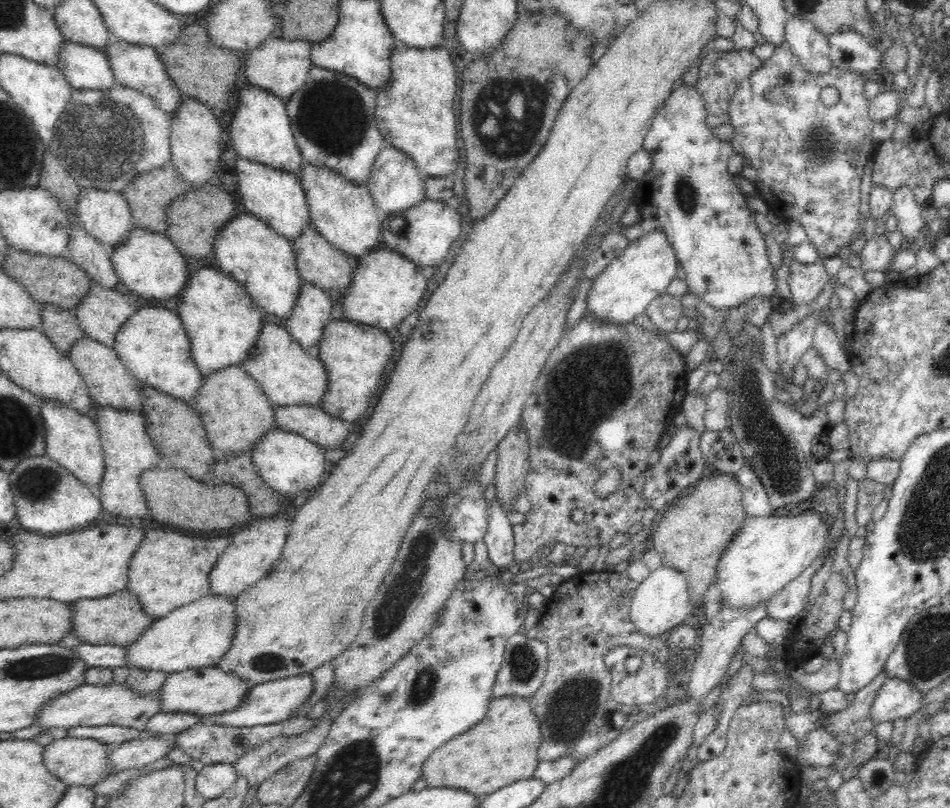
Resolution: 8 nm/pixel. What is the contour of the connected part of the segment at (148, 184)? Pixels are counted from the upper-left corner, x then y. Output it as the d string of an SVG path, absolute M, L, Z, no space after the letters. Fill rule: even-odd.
M170 161L160 168L138 175L121 193L129 204L134 226L164 235L168 228L166 207L176 197L183 197L190 190L190 185L176 172L174 163Z

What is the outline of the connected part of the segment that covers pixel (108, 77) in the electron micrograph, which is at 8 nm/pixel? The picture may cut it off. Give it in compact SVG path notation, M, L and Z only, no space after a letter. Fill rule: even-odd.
M65 42L59 50L57 68L73 90L110 92L116 84L104 50Z

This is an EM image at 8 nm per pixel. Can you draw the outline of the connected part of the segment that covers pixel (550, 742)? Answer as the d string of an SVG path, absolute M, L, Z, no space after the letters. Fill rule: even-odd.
M610 568L591 573L576 573L568 580L561 582L553 596L549 598L544 613L536 625L535 638L546 645L548 651L548 664L544 681L540 688L528 698L534 716L538 716L540 722L540 746L538 746L538 762L558 760L562 757L572 757L584 760L590 755L596 754L603 746L610 744L619 734L630 730L637 722L642 722L656 712L662 712L668 708L666 697L659 698L654 704L646 706L624 706L617 704L610 696L611 674L604 664L604 656L616 646L633 646L643 648L651 652L659 662L668 662L675 658L674 652L668 649L664 639L642 634L630 618L631 602L634 590L638 582L628 578L625 572L615 572ZM620 710L628 714L625 725L616 729L611 723L611 715Z

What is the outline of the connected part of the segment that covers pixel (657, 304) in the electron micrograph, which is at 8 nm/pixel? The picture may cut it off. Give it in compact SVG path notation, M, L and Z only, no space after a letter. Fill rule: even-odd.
M664 293L646 307L645 313L659 331L670 332L675 330L678 318L683 316L683 306L679 297Z

